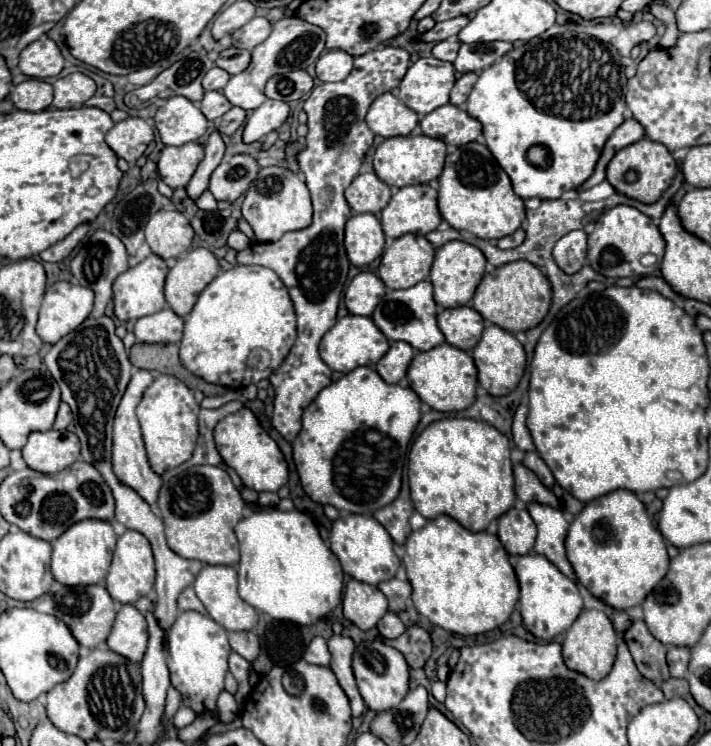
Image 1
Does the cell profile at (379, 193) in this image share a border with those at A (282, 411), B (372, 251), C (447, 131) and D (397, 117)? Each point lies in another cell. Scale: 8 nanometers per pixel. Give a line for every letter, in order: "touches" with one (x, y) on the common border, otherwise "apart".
A: touches (346, 188)
B: touches (365, 212)
C: apart
D: apart

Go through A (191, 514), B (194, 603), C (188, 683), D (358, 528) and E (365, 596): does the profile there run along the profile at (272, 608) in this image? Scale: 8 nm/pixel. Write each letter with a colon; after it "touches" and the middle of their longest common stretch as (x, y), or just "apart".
A: touches (237, 540)
B: apart
C: apart
D: touches (336, 556)
E: touches (342, 595)

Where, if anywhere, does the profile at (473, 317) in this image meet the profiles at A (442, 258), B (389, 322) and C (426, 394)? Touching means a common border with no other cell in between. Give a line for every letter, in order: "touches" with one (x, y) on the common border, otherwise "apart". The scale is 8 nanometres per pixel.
A: touches (455, 307)
B: touches (438, 326)
C: touches (457, 347)

